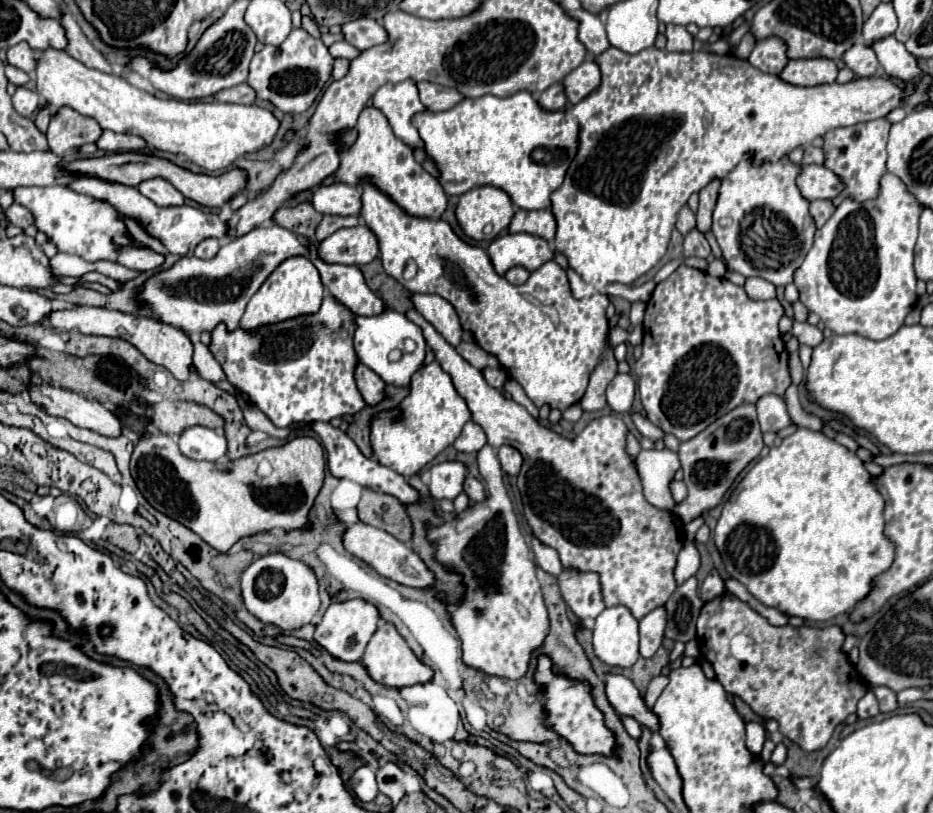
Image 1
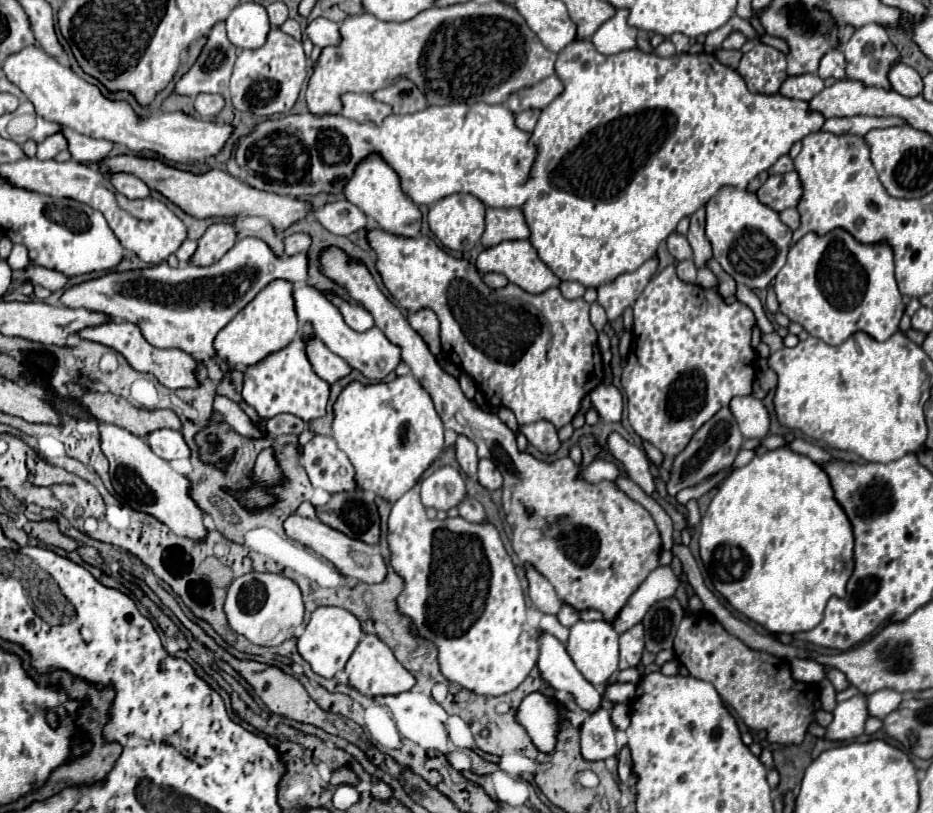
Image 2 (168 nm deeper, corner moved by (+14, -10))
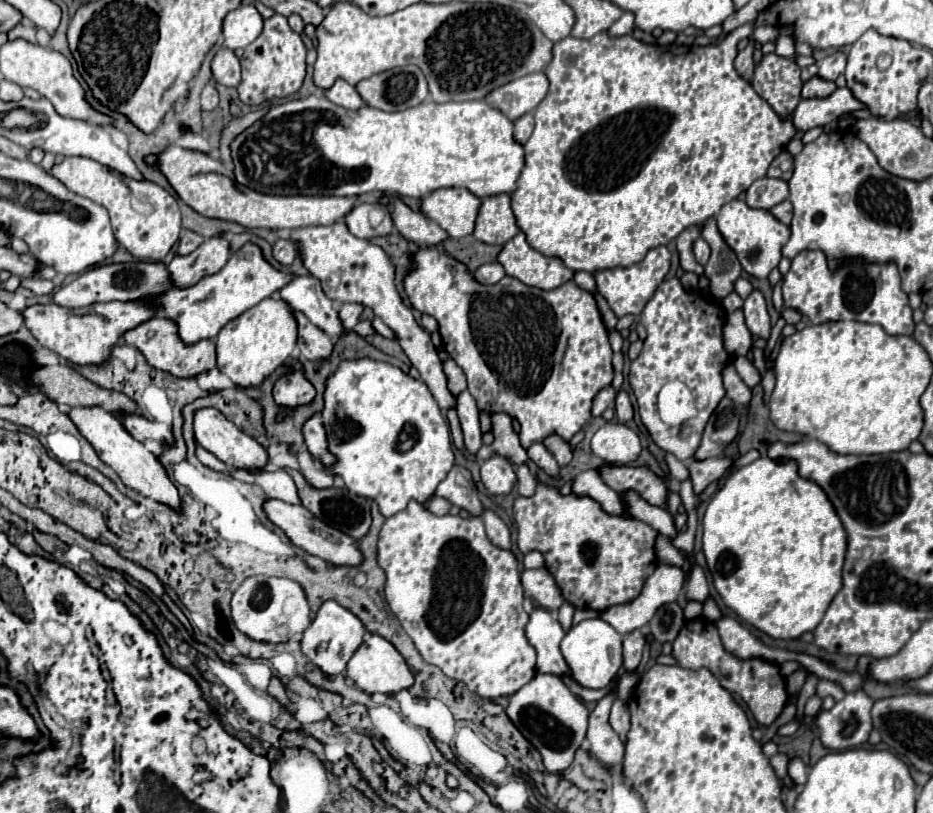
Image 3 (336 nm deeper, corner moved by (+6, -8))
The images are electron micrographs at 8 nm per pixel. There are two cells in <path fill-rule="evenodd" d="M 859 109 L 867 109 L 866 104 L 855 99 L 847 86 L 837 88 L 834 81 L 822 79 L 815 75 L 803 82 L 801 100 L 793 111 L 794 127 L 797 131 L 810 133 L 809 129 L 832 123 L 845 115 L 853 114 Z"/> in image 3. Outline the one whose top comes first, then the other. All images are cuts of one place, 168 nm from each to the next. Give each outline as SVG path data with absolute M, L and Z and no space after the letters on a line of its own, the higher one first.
M815 75L809 81L803 82L801 99L826 98L836 90L836 83Z
M847 86L837 88L826 98L801 99L793 111L794 127L808 134L809 129L818 127L818 130L822 130L828 123L845 115L851 117L859 109L867 109L866 104L855 99Z

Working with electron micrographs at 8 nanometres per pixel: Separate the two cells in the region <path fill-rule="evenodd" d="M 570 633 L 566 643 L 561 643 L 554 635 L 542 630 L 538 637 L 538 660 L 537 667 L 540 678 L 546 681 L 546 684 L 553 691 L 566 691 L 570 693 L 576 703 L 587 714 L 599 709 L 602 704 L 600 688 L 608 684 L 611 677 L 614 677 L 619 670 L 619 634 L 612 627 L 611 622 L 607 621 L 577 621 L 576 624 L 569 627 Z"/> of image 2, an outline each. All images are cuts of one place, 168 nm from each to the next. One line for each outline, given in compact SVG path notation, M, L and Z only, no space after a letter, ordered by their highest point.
M577 621L569 627L570 633L565 643L566 653L574 661L576 669L591 685L602 688L608 684L619 670L619 634L607 621Z
M544 630L539 632L538 660L535 667L540 678L546 681L553 691L570 693L587 714L601 706L600 689L586 681L576 669L574 661L571 661L566 653L565 643Z

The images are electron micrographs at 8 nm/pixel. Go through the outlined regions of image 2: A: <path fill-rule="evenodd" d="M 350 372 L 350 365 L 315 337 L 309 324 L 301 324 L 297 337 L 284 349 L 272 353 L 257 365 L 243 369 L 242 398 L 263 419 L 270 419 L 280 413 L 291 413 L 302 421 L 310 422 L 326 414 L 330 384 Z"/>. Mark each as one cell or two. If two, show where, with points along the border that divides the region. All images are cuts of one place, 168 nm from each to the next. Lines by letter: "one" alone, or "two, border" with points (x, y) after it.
A: two, border (314, 337), (310, 336), (304, 342), (305, 354), (311, 368), (329, 384)

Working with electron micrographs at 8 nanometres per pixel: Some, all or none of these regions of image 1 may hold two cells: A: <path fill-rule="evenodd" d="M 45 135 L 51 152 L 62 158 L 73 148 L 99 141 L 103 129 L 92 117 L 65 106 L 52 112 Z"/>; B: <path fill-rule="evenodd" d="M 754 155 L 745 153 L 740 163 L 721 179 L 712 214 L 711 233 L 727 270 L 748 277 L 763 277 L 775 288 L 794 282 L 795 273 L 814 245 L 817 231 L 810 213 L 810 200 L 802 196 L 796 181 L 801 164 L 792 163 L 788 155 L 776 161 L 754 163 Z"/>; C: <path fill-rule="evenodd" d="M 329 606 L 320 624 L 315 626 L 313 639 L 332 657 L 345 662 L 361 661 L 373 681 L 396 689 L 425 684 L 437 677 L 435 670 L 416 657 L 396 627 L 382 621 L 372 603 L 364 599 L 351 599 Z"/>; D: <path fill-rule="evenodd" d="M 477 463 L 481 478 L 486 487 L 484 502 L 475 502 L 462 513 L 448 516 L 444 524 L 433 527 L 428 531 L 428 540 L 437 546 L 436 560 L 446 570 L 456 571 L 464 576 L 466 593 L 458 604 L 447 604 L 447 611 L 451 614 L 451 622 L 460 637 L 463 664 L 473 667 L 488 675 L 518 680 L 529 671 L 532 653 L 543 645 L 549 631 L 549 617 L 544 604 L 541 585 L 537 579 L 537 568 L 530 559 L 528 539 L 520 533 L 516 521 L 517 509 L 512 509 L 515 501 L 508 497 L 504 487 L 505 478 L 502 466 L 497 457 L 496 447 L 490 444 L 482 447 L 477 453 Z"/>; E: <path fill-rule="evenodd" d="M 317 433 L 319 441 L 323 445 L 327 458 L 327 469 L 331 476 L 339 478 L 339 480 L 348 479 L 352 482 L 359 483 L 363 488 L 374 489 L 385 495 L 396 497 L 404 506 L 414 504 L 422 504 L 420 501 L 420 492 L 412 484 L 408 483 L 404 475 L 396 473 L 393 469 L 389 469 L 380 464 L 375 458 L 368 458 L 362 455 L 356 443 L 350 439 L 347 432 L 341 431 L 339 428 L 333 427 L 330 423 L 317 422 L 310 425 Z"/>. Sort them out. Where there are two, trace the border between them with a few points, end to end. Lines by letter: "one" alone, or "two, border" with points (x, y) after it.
A: one
B: one
C: two, border (381, 620), (365, 646), (362, 660)
D: one
E: one

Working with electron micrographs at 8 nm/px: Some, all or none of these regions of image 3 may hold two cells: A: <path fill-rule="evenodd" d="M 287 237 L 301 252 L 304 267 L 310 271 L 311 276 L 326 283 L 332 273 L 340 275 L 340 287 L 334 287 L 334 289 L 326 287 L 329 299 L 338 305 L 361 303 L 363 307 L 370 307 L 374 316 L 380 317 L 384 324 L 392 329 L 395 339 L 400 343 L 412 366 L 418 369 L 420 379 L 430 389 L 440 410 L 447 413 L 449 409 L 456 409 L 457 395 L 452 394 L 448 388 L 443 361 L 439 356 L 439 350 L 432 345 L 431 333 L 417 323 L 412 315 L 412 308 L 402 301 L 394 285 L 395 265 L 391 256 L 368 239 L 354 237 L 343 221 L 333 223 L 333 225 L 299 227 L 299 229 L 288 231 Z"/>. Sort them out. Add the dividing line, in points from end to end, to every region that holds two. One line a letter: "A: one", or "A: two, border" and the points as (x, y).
A: one

